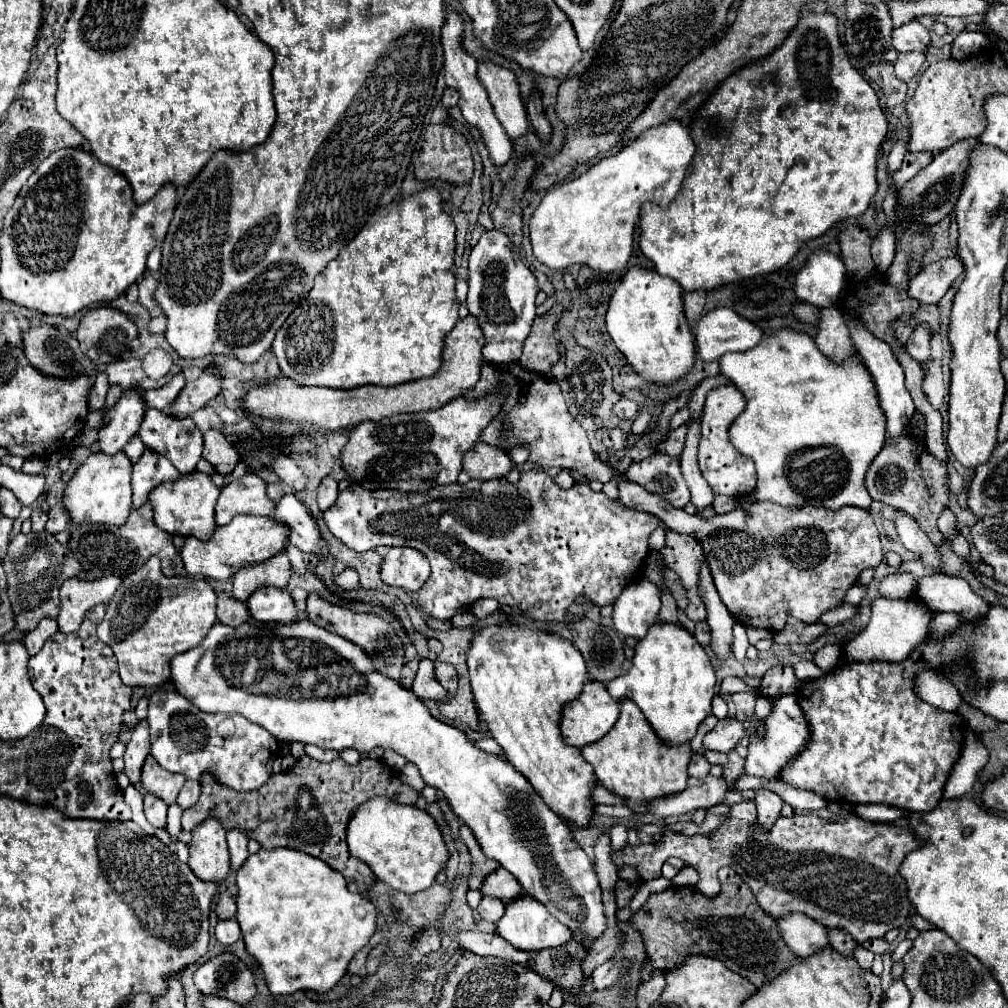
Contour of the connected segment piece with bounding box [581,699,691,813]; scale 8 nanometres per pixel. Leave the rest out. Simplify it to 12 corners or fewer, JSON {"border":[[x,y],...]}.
{"border":[[621,699],[611,731],[581,749],[597,781],[643,801],[687,785],[689,743],[665,745]]}

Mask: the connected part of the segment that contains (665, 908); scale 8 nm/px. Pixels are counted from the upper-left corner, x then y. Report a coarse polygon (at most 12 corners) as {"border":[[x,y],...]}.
{"border":[[745,881],[651,893],[651,965],[699,953],[761,987],[797,959]]}

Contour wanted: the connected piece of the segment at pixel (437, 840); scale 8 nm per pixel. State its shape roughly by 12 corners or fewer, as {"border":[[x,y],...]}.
{"border":[[375,797],[349,853],[401,893],[431,887],[449,851],[433,817]]}

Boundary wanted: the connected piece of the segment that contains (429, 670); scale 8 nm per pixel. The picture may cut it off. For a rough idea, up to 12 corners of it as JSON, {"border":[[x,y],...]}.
{"border":[[421,659],[413,681],[419,699],[445,701],[445,689],[435,681],[435,661]]}

